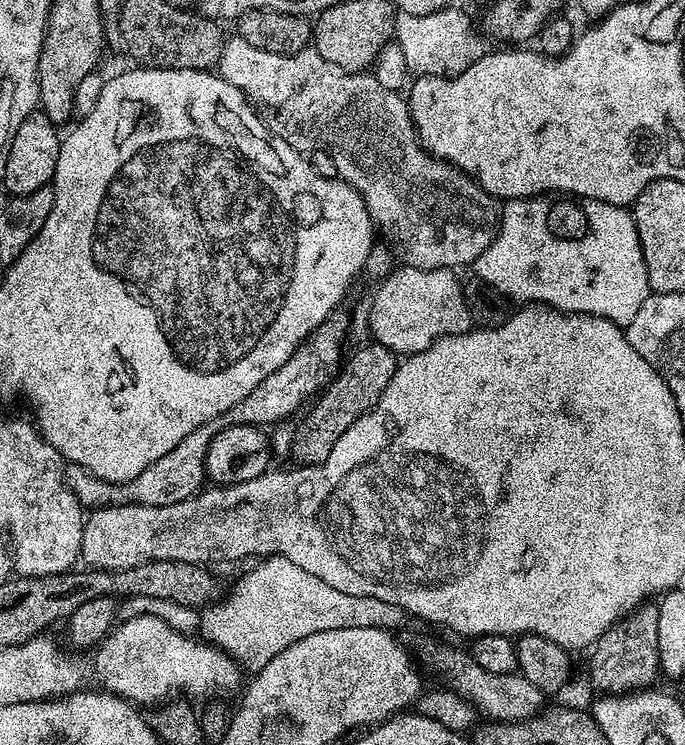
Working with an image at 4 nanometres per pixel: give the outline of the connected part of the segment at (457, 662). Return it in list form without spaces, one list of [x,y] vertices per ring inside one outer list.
[[[424,640],[420,644],[418,660],[425,669],[433,668],[440,672],[445,685],[451,688],[464,700],[471,700],[472,705],[484,712],[489,721],[507,722],[509,720],[525,720],[536,715],[546,704],[546,694],[534,686],[525,676],[516,672],[510,674],[490,674],[490,670],[482,670],[478,662],[467,651],[460,648],[451,648],[448,644],[439,644],[436,640]]]

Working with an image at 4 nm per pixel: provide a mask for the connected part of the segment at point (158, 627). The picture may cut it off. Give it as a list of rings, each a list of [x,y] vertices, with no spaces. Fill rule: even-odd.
[[[133,616],[124,622],[95,649],[96,680],[103,691],[113,692],[136,706],[156,706],[177,694],[188,698],[212,696],[215,692],[232,692],[241,687],[241,665],[215,644],[180,632],[156,616]]]

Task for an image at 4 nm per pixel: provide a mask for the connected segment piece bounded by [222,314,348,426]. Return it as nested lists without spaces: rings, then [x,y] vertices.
[[[333,314],[327,320],[323,320],[317,326],[307,341],[301,344],[300,349],[291,356],[270,378],[266,378],[257,386],[252,393],[242,402],[238,402],[230,411],[224,413],[222,420],[225,425],[230,424],[254,424],[257,426],[279,425],[287,416],[292,416],[304,400],[310,396],[315,397],[327,385],[328,381],[336,375],[342,364],[340,351],[344,348],[344,335],[348,332],[348,324],[340,317],[340,314]]]

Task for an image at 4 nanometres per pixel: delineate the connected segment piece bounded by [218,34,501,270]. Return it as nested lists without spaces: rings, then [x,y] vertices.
[[[232,34],[224,41],[218,75],[259,105],[265,117],[272,116],[270,127],[275,135],[289,142],[295,141],[295,136],[305,136],[334,158],[336,176],[364,199],[373,225],[396,251],[401,265],[460,270],[463,264],[475,265],[495,238],[501,216],[496,197],[453,164],[436,159],[416,135],[407,99],[399,91],[380,86],[367,71],[348,72],[339,68],[322,58],[312,46],[298,53],[271,53],[252,46],[239,34]]]

